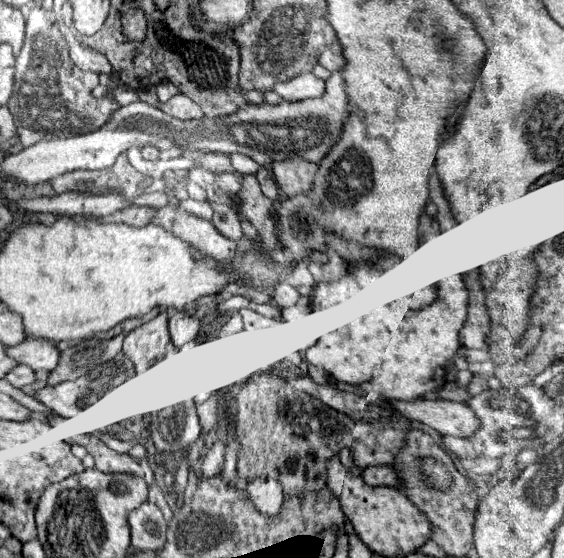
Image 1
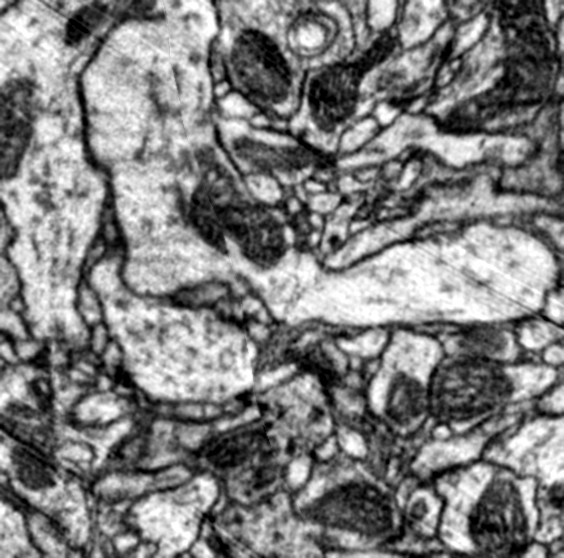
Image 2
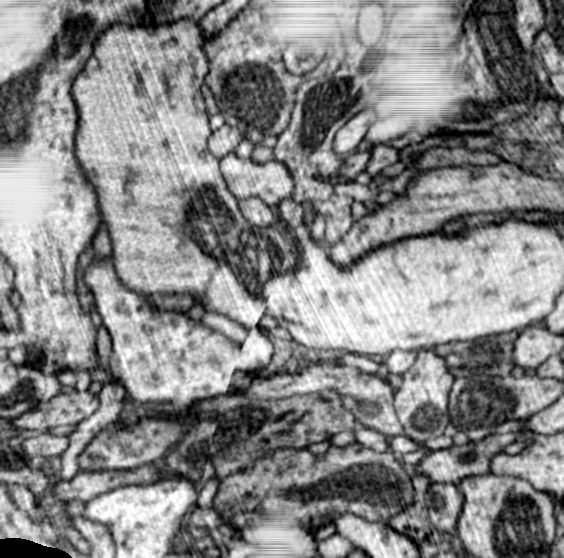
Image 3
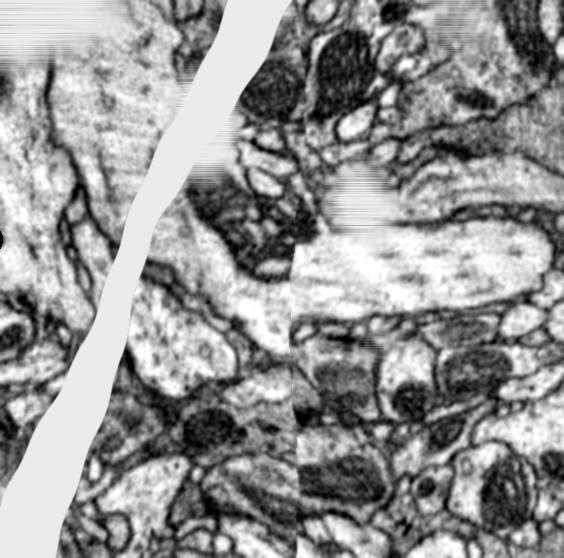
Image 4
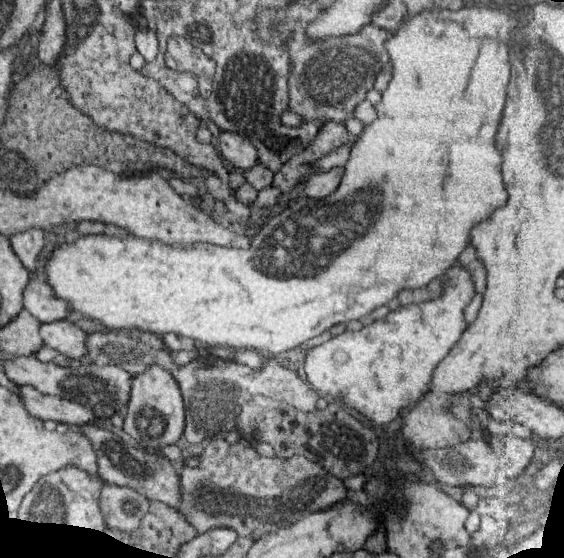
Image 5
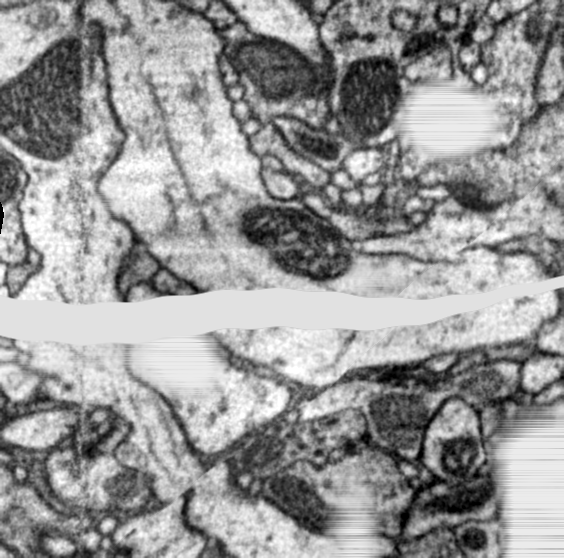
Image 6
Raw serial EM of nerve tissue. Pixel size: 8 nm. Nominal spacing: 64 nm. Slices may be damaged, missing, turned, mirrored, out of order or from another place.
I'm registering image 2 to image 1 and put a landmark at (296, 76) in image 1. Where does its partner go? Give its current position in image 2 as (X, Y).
(248, 94)

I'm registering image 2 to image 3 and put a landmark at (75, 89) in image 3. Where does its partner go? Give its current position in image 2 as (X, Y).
(82, 86)

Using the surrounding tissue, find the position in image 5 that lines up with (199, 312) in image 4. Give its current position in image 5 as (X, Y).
(357, 318)

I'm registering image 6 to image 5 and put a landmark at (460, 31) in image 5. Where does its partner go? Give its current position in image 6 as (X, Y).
(158, 22)

